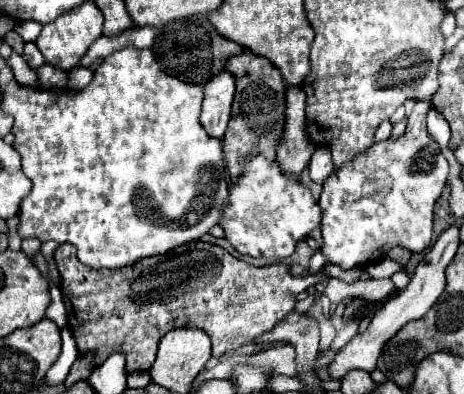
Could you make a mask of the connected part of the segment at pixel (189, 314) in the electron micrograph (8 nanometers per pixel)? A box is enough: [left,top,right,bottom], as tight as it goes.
[53,241,329,373]

